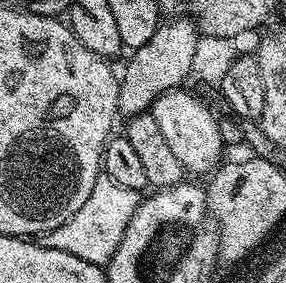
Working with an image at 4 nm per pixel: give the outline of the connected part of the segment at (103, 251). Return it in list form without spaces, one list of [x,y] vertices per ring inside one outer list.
[[[101,176],[96,179],[94,188],[90,188],[86,204],[82,204],[82,208],[78,208],[78,212],[74,212],[74,216],[70,216],[66,224],[58,224],[58,228],[39,235],[39,245],[58,252],[70,252],[70,256],[78,256],[78,260],[107,267],[114,252],[118,252],[118,244],[122,244],[122,236],[126,236],[126,228],[141,201],[141,191],[122,188],[122,184]]]

